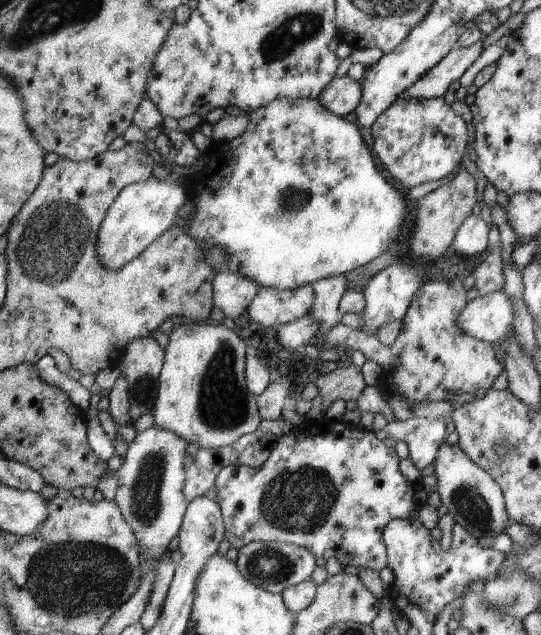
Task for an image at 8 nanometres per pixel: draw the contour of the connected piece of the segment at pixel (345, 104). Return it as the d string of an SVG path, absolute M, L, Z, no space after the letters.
M348 75L336 76L316 99L334 115L349 117L363 101L363 86L359 81L352 81Z

